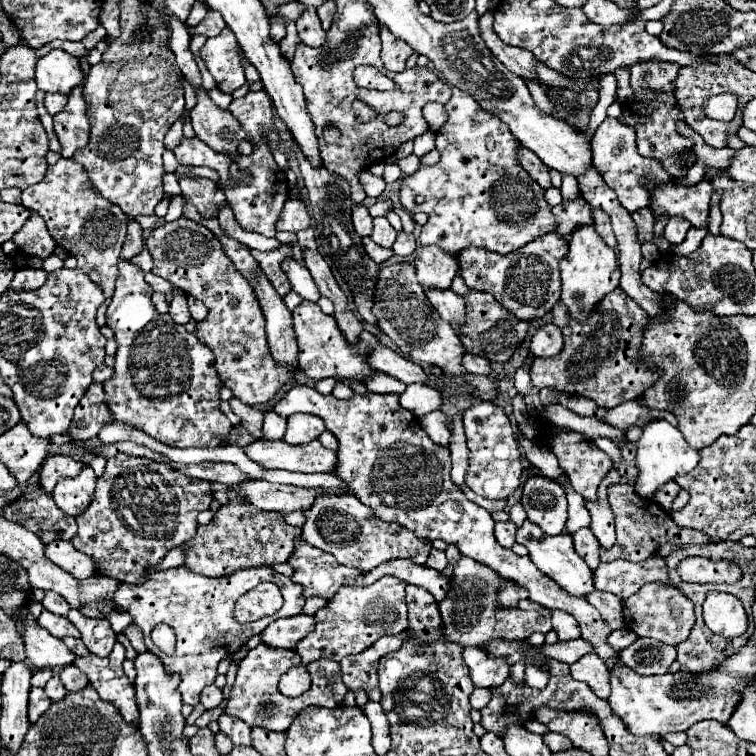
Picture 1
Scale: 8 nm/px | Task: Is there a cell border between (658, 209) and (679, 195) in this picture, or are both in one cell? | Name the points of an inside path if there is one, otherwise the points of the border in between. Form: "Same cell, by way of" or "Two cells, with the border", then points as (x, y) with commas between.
Same cell, by way of (677, 195)

